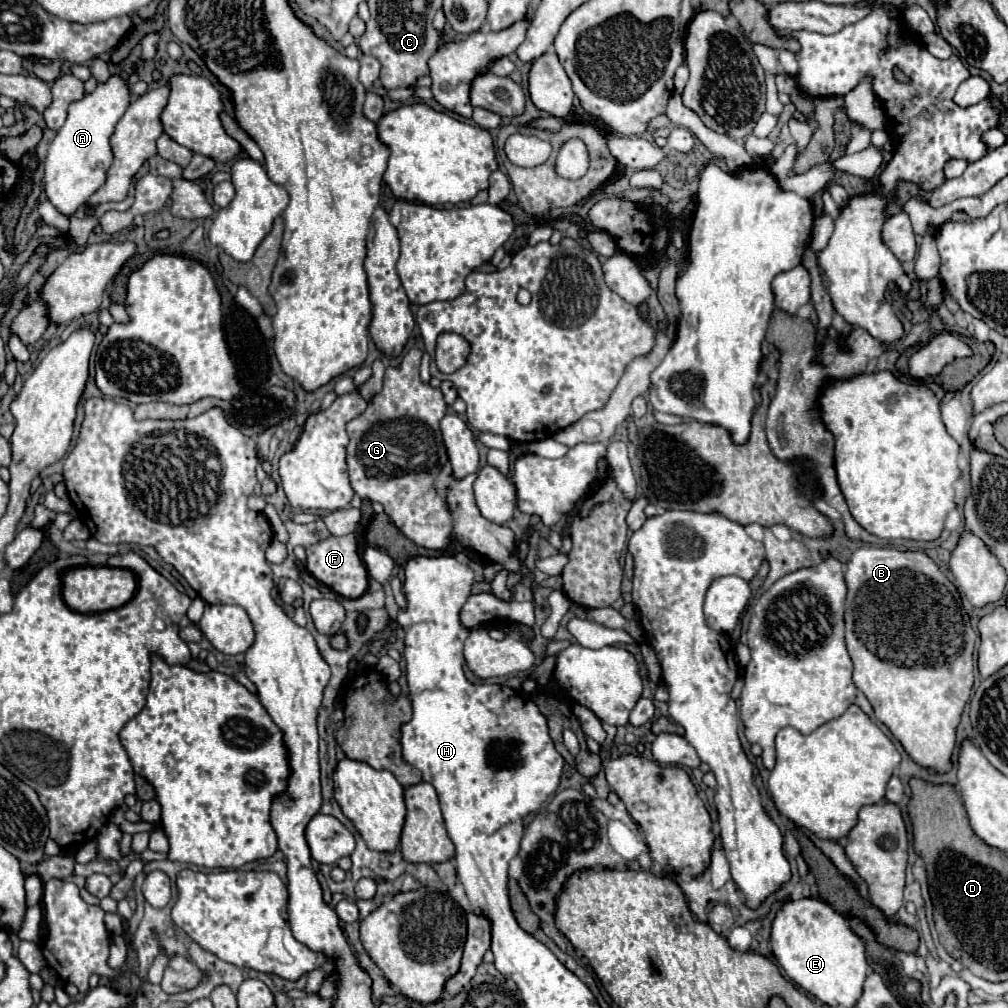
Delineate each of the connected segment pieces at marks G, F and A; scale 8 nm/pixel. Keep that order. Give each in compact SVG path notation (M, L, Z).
M409 349L399 367L387 367L381 393L369 401L365 413L347 423L347 467L353 491L359 497L379 501L397 529L425 549L441 551L449 545L449 537L457 535L461 545L489 557L493 555L491 537L495 529L495 557L489 559L495 559L493 563L513 573L527 575L529 567L515 553L513 531L481 517L473 497L473 481L477 475L473 473L461 481L453 481L439 431L447 403L443 401L441 389L421 383L419 363L421 351Z
M353 533L347 537L327 537L327 539L311 545L311 547L307 547L305 551L307 551L307 563L305 563L307 571L315 579L319 579L327 587L331 587L337 595L357 599L367 591L369 575L365 571L361 555L357 553L357 541L355 541Z
M111 75L105 83L97 83L93 93L69 105L67 121L57 131L45 161L45 195L63 215L69 217L81 209L89 195L105 183L105 173L113 159L109 137L113 135L117 121L127 111L129 99L129 85L121 75Z

